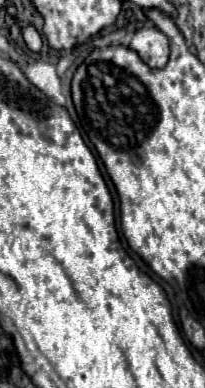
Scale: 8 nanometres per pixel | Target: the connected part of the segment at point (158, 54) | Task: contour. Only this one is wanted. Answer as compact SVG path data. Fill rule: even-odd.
M155 26L139 28L129 48L133 48L151 68L163 68L169 60L169 38Z

